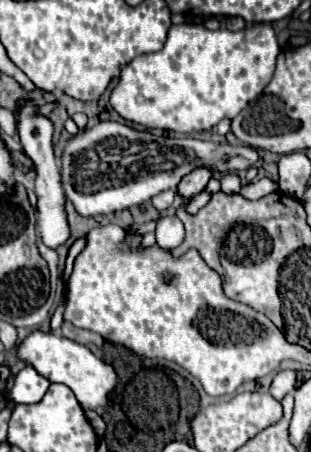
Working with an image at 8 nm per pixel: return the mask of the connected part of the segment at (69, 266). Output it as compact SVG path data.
M81 237L77 239L69 249L68 256L65 262L65 269L62 277L66 290L67 290L70 274L72 273L73 270L74 260L76 259L78 254L84 249L85 245L86 245L86 239L85 237Z

